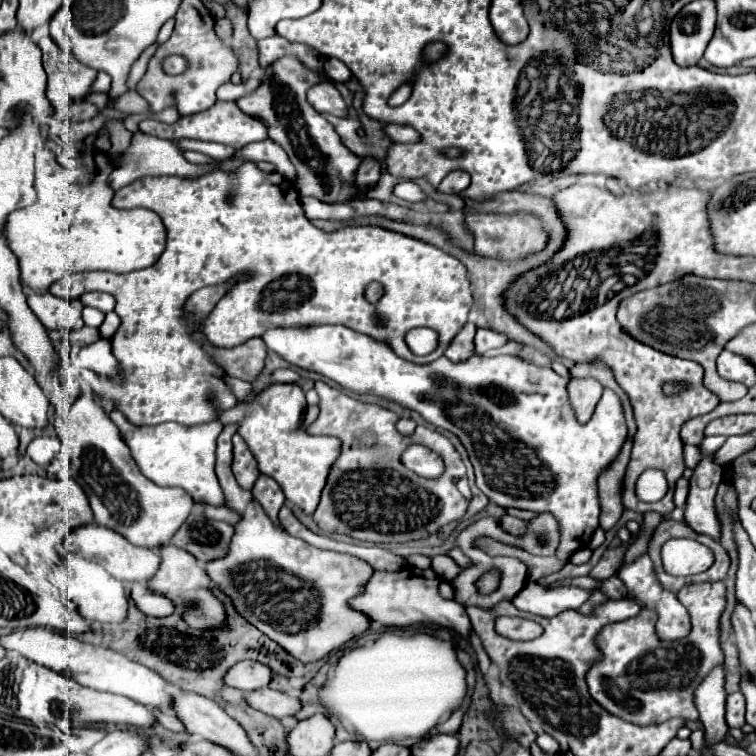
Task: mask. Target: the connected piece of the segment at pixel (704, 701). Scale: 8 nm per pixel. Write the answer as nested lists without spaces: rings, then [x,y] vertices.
[[[716,667],[696,689],[694,693],[696,707],[700,711],[700,721],[704,723],[706,745],[712,747],[724,741],[728,725],[724,721],[724,667]]]

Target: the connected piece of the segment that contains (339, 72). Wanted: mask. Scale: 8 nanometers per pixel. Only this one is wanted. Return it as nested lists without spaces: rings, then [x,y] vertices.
[[[326,59],[324,71],[326,71],[326,75],[328,75],[332,81],[348,81],[350,75],[352,75],[350,69],[348,69],[342,61],[338,61],[338,59]]]

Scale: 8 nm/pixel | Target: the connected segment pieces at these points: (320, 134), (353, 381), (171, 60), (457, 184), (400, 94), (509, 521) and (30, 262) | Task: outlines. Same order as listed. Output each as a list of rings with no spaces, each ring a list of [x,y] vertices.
[[[282,57],[266,67],[266,75],[260,87],[250,95],[240,97],[236,105],[246,115],[264,121],[268,127],[268,137],[280,143],[288,153],[298,173],[300,195],[310,195],[326,203],[346,201],[356,197],[354,171],[360,165],[360,157],[346,149],[334,127],[308,105],[306,89],[318,81],[320,77],[308,71],[298,59]]]
[[[312,325],[312,327],[272,327],[262,335],[268,351],[278,353],[290,365],[300,369],[324,375],[344,389],[356,393],[372,393],[376,397],[398,403],[406,409],[418,411],[428,423],[452,431],[460,437],[462,445],[470,455],[470,463],[476,473],[476,487],[496,505],[508,509],[528,509],[528,511],[550,511],[562,523],[562,545],[556,551],[556,557],[562,563],[568,563],[570,555],[576,549],[582,549],[590,543],[592,533],[598,529],[598,491],[596,479],[610,461],[618,455],[626,439],[626,421],[618,397],[604,389],[596,405],[592,419],[586,425],[580,425],[572,413],[566,395],[566,377],[560,377],[552,369],[542,369],[530,365],[512,355],[500,357],[470,357],[460,363],[452,363],[446,357],[440,357],[428,365],[414,365],[400,359],[386,343],[374,341],[368,335],[356,333],[344,325]]]
[[[168,55],[166,59],[164,59],[164,71],[168,73],[168,75],[178,75],[178,73],[182,73],[186,69],[186,65],[180,65],[180,55]]]
[[[454,169],[442,179],[442,183],[438,185],[438,191],[446,193],[446,195],[452,195],[454,191],[460,193],[460,189],[466,189],[468,183],[470,183],[470,175],[462,169]]]
[[[406,81],[406,83],[402,83],[392,95],[390,95],[390,105],[402,105],[408,97],[410,97],[410,93],[412,93],[412,85]]]
[[[504,515],[504,517],[500,517],[500,523],[502,523],[502,527],[504,527],[506,531],[510,531],[510,533],[514,533],[514,535],[524,533],[524,521],[522,521],[522,519]]]
[[[90,151],[74,159],[72,167],[62,167],[64,183],[48,183],[34,181],[36,187],[36,203],[32,207],[22,207],[20,211],[12,211],[4,223],[4,239],[10,251],[16,255],[20,263],[20,281],[32,293],[44,293],[48,287],[62,279],[68,273],[80,271],[112,271],[112,273],[130,273],[138,269],[146,269],[156,263],[158,255],[164,251],[166,231],[160,217],[148,209],[116,209],[112,207],[114,191],[108,185],[108,175],[112,173],[112,161],[106,153]]]

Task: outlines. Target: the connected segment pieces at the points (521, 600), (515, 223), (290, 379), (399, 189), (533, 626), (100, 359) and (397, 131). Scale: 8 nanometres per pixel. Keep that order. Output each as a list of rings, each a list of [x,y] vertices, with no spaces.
[[[528,581],[526,587],[512,599],[512,605],[520,611],[540,615],[540,617],[554,617],[564,609],[578,609],[586,603],[590,591],[576,587],[576,585],[562,585],[562,587],[544,587],[540,583]]]
[[[468,215],[466,225],[474,233],[474,251],[484,257],[520,259],[534,251],[540,251],[546,245],[546,235],[540,221],[530,215]]]
[[[281,368],[272,371],[271,379],[278,383],[295,383],[298,381],[298,373],[290,368]]]
[[[404,180],[397,184],[393,190],[393,194],[409,202],[419,202],[426,199],[425,194],[412,180]]]
[[[496,617],[496,633],[512,641],[530,641],[543,633],[543,628],[535,621],[511,617]]]
[[[100,339],[92,345],[86,345],[80,351],[80,365],[96,371],[98,375],[116,375],[118,373],[118,363],[116,357],[110,351],[110,341],[108,339]]]
[[[386,123],[384,125],[384,133],[396,141],[396,143],[410,143],[410,141],[416,141],[418,139],[418,133],[408,127],[408,125],[394,125],[394,123]]]

